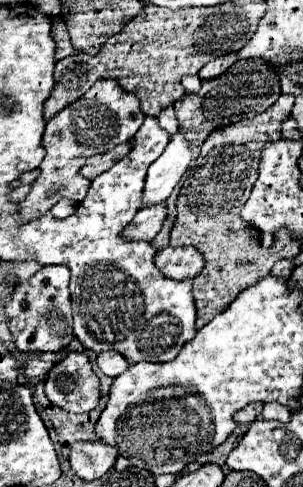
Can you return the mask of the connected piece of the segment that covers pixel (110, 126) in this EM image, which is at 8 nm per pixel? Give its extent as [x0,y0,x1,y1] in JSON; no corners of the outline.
[20,78,146,220]

